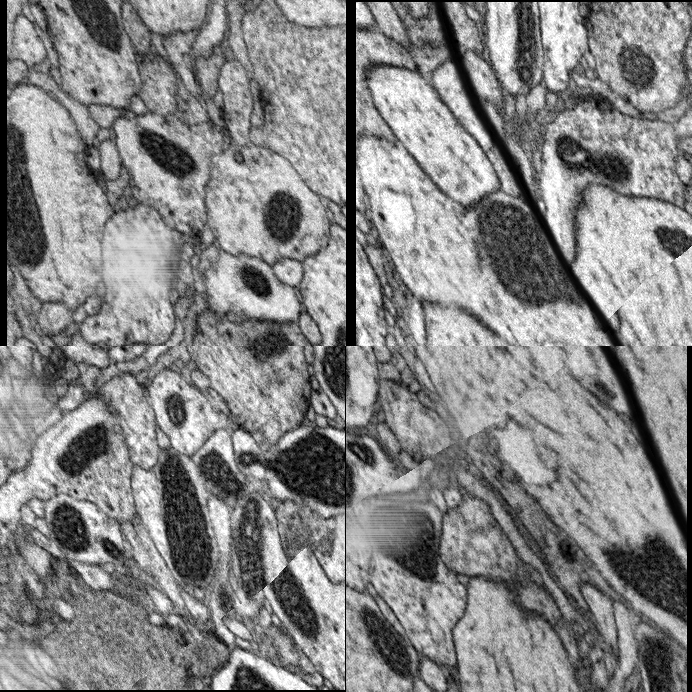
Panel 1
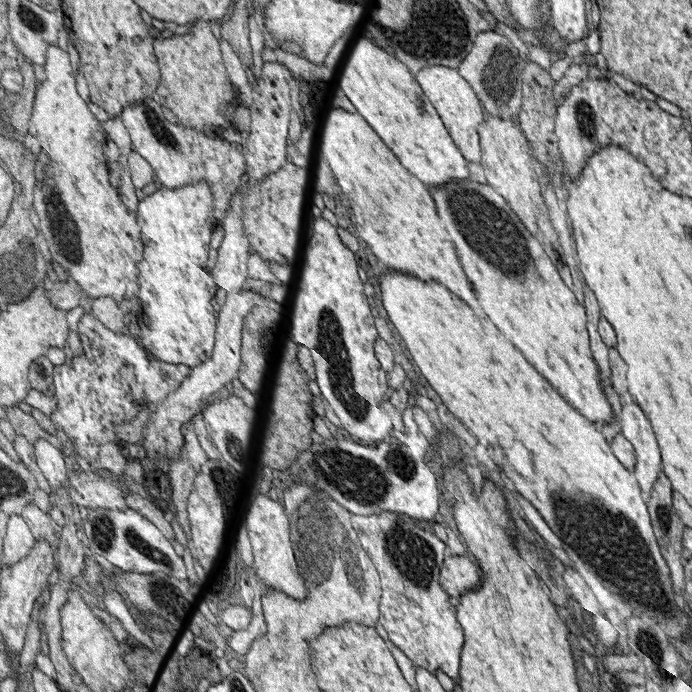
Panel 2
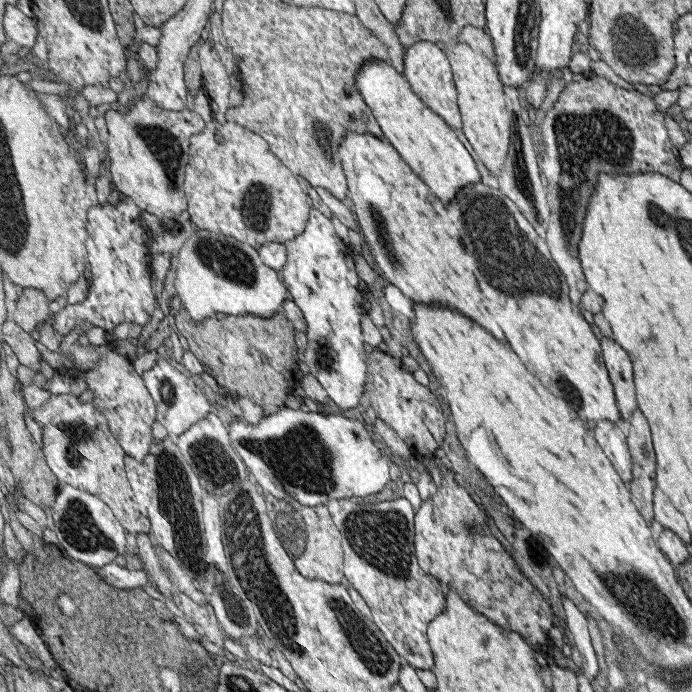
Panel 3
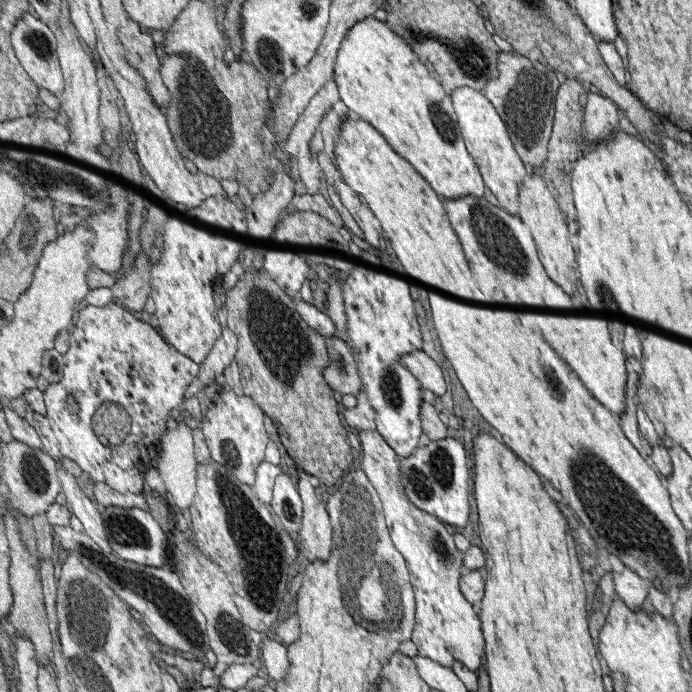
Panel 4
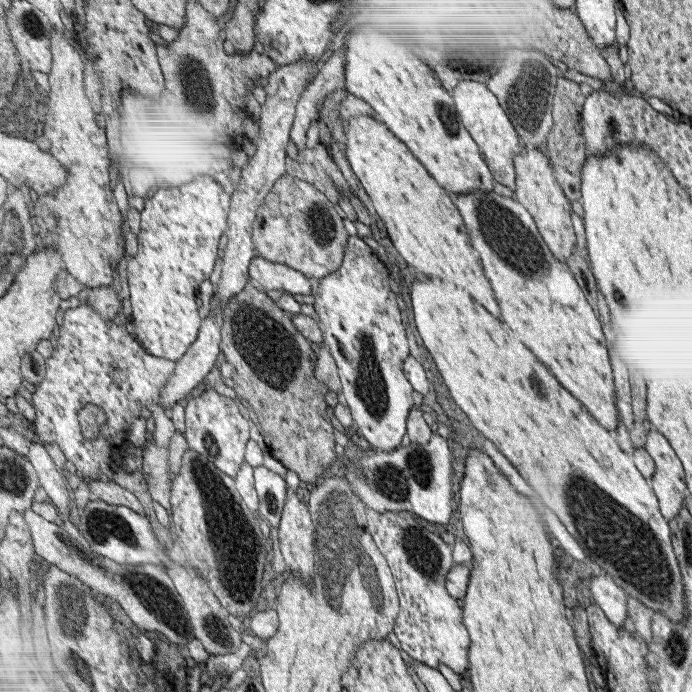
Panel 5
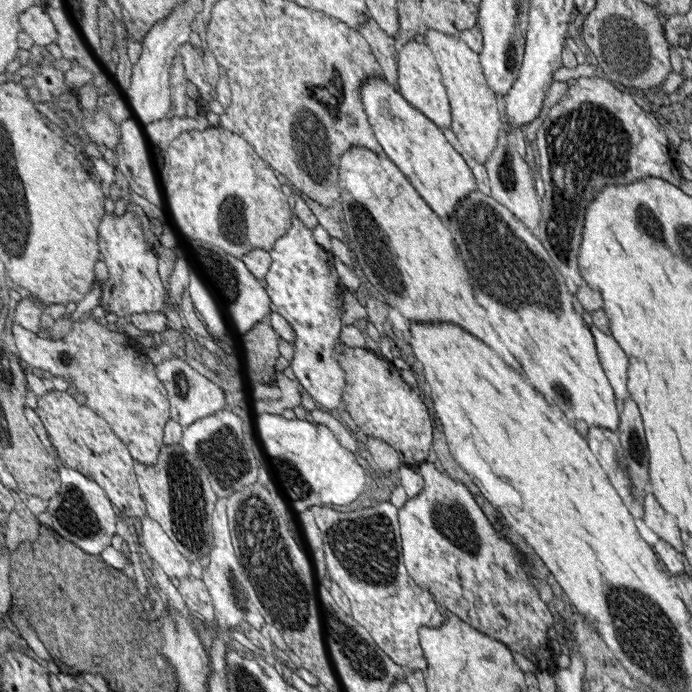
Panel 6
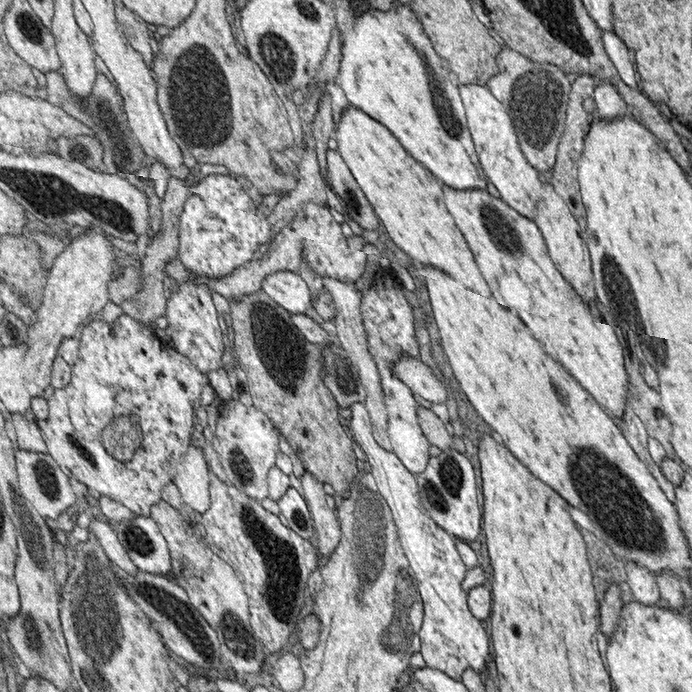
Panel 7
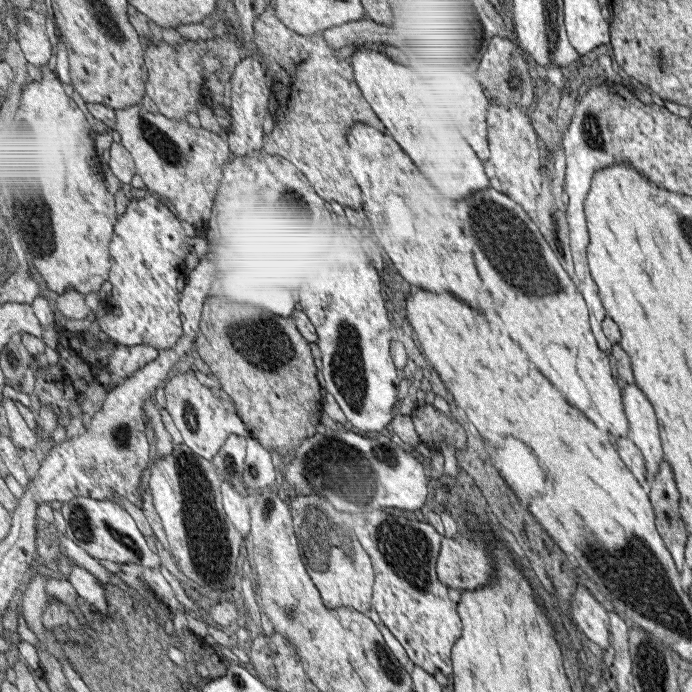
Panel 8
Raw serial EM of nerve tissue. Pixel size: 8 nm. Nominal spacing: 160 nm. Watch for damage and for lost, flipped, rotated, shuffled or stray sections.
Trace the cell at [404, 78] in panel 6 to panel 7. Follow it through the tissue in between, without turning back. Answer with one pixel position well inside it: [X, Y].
[521, 187]

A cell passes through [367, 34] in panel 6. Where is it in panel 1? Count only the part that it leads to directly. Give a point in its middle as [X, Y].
[387, 19]

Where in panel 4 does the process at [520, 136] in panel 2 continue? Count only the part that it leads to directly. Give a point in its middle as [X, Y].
[537, 209]

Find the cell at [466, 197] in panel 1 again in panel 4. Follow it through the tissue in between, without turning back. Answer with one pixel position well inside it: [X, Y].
[383, 79]

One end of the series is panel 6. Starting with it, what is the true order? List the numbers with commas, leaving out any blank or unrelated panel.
6, 3, 1, 8, 2, 5, 4, 7

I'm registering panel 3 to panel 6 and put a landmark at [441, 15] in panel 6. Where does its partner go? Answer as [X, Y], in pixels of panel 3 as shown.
[441, 7]

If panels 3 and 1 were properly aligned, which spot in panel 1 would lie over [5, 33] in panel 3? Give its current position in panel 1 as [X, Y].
[11, 46]

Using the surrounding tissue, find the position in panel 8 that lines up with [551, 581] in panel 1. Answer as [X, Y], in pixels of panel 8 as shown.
[538, 594]

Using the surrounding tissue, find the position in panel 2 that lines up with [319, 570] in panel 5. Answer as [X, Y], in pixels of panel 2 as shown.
[309, 570]

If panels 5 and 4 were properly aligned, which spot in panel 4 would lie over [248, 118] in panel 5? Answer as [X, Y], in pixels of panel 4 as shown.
[251, 136]

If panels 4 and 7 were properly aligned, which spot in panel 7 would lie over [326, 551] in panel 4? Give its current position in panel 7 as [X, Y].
[326, 554]

